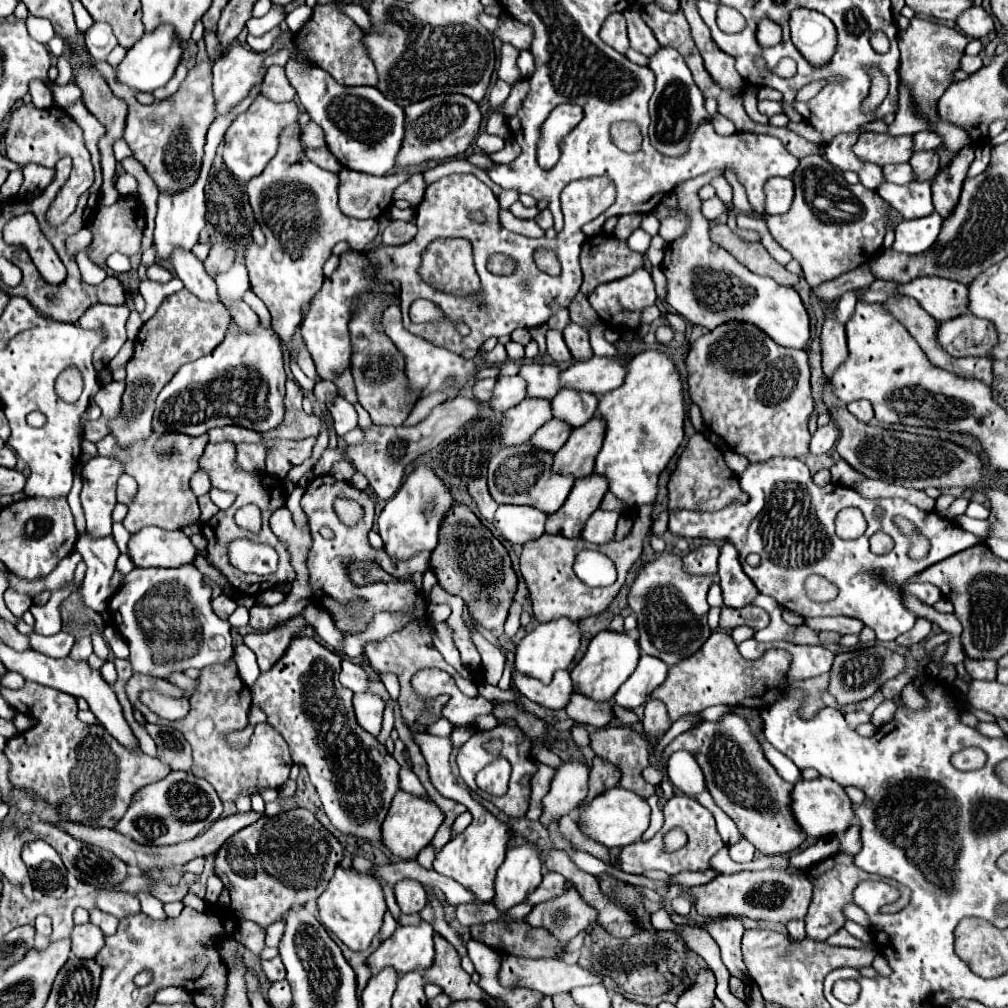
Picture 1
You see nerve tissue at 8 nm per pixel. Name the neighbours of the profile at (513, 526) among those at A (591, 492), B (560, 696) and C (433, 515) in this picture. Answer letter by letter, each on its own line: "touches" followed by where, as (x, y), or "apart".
A: touches (545, 524)
B: apart
C: apart

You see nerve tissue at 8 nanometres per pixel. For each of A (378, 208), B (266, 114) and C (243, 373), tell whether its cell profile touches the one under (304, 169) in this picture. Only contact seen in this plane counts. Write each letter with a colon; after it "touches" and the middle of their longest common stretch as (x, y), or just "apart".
A: touches (340, 207)
B: touches (276, 151)
C: touches (275, 333)

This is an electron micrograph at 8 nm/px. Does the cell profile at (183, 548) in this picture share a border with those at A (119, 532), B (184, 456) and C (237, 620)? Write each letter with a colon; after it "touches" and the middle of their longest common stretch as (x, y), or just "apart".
A: touches (126, 544)
B: touches (156, 526)
C: apart

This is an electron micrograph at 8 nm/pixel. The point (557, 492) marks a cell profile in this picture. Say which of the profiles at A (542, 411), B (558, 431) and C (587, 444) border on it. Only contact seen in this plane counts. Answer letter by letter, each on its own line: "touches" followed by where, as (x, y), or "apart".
A: touches (515, 446)
B: touches (539, 448)
C: touches (558, 473)

